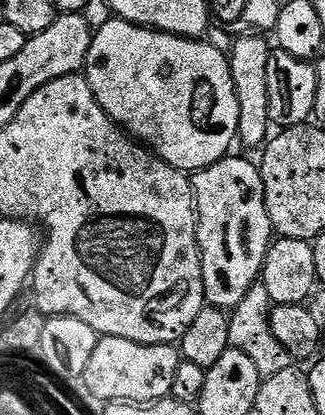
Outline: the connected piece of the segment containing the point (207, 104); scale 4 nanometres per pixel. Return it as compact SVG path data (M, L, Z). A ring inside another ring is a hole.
M111 17L108 25L95 30L84 68L88 85L107 115L159 159L187 173L203 171L216 161L227 158L229 151L226 150L235 146L238 137L240 109L227 52L202 42L206 41L170 35L153 27Z

